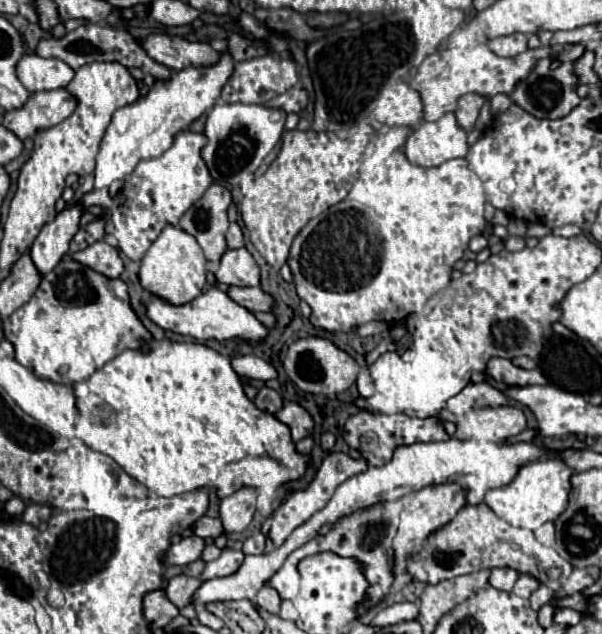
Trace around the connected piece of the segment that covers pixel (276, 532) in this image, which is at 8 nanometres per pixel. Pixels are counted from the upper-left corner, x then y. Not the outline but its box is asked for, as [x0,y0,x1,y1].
[267,452,367,546]

